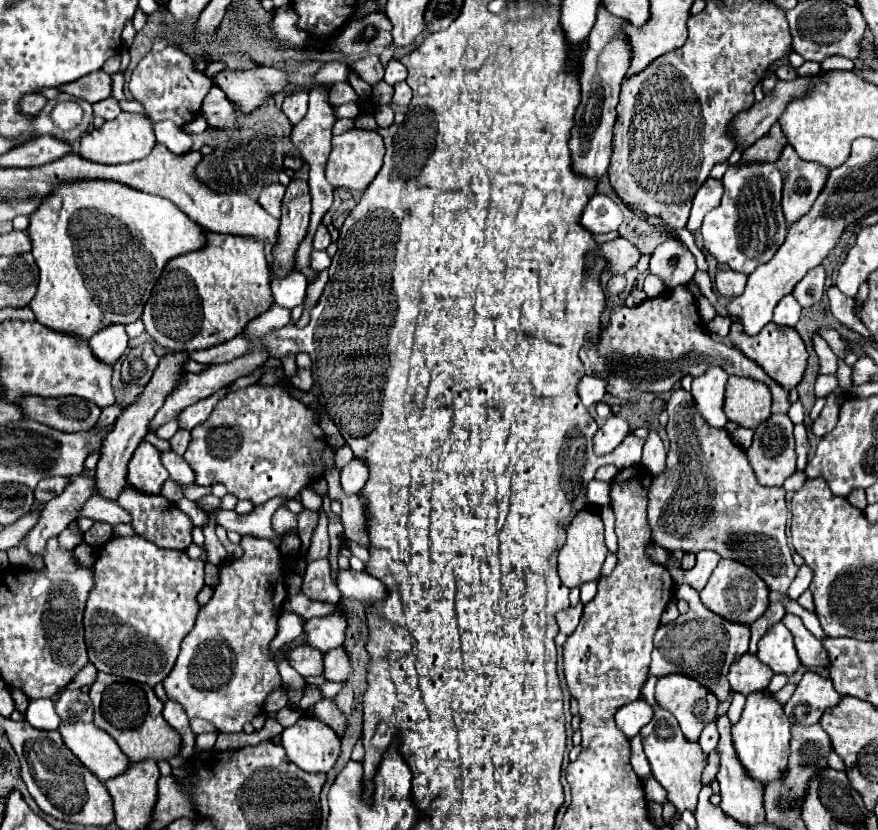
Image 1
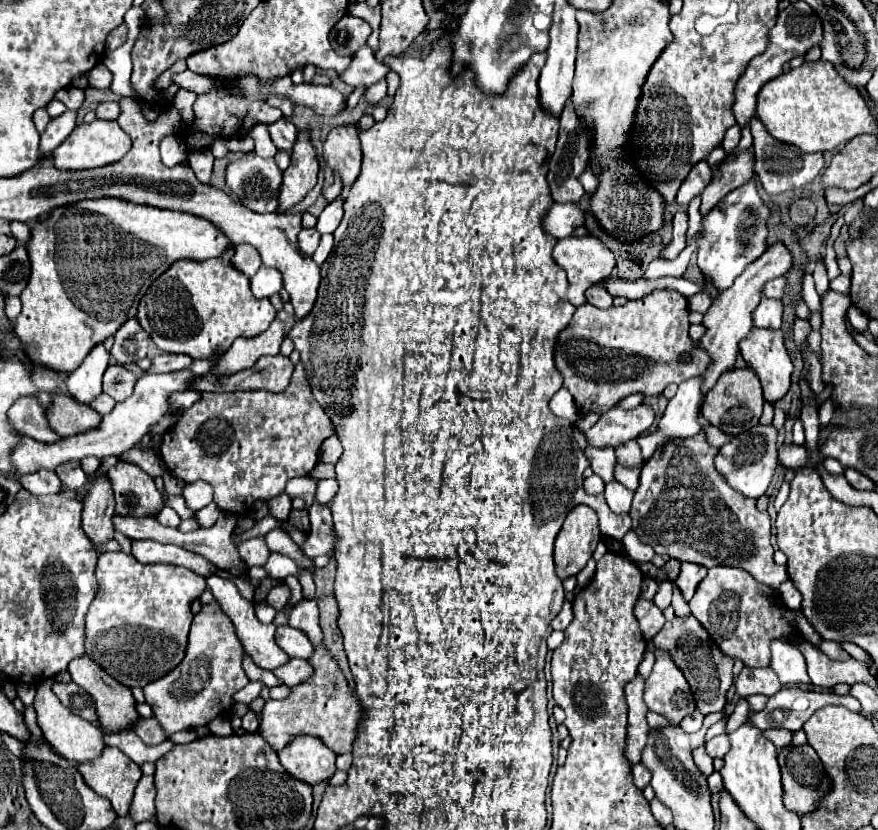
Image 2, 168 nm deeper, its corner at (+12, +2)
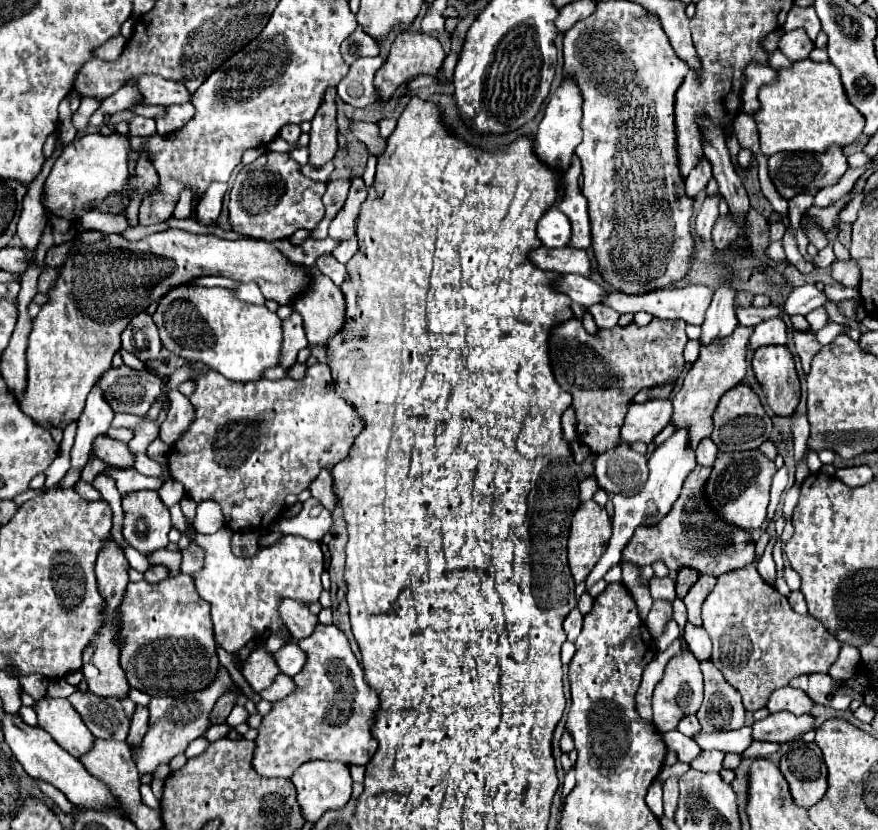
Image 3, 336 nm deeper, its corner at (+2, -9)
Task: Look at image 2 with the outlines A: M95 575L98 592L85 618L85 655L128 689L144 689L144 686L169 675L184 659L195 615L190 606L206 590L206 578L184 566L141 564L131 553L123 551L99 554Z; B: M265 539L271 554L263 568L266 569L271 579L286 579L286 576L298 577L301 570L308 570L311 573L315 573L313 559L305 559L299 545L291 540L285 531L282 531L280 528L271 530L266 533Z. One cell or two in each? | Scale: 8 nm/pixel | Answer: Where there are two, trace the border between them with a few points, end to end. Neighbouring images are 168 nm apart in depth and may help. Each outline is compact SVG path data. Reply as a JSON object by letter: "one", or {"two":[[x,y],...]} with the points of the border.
{"A":"one","B":{"two":[[271,553],[278,552],[287,555],[304,569]]}}

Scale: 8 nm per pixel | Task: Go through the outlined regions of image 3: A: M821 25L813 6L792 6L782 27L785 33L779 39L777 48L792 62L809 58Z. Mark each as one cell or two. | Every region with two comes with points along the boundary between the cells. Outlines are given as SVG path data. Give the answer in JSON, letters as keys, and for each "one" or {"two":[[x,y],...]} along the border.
{"A":{"two":[[785,33],[788,30],[800,27],[814,43]]}}

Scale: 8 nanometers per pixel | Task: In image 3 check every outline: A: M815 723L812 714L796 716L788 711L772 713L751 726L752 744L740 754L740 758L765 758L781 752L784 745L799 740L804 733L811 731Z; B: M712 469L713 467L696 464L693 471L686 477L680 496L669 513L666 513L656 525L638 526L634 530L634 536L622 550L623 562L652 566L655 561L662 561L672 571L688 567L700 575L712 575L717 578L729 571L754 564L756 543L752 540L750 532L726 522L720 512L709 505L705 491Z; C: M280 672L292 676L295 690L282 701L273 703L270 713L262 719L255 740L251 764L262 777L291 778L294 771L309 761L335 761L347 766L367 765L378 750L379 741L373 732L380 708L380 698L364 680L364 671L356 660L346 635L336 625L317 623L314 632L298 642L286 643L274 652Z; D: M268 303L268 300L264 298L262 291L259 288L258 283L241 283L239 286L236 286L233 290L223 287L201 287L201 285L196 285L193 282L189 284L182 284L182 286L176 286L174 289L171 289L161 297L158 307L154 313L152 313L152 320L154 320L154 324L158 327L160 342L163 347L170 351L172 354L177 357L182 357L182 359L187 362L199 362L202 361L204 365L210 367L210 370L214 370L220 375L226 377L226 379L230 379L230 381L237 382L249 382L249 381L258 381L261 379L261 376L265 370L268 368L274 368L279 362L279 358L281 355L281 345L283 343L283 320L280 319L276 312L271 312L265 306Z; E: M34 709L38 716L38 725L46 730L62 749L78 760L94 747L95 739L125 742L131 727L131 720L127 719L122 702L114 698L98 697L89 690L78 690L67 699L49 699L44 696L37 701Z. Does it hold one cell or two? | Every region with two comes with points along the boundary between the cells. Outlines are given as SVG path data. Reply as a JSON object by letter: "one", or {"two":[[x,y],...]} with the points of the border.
{"A":{"two":[[753,740],[766,740],[783,745]]},"B":"one","C":{"two":[[297,642],[296,644],[305,653],[306,659],[305,665],[292,677]]},"D":{"two":[[233,290],[241,301],[264,305]]},"E":{"two":[[67,699],[81,719],[95,738]]}}

